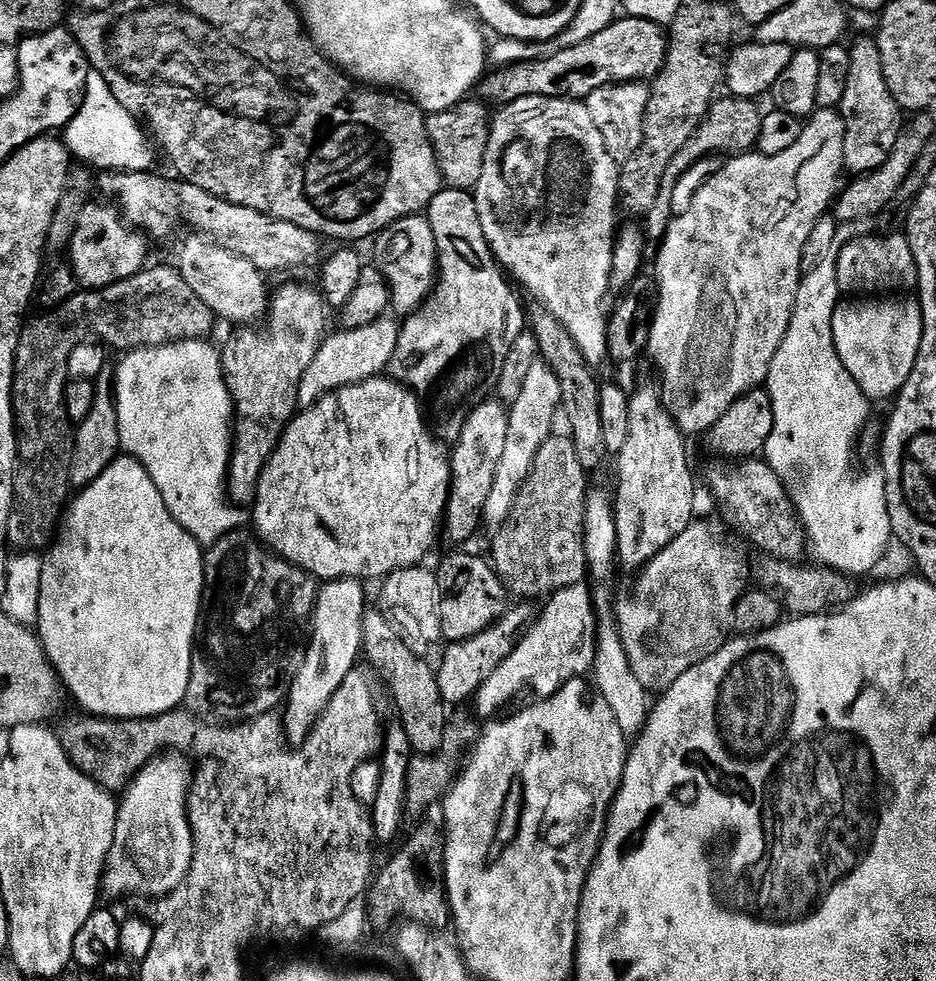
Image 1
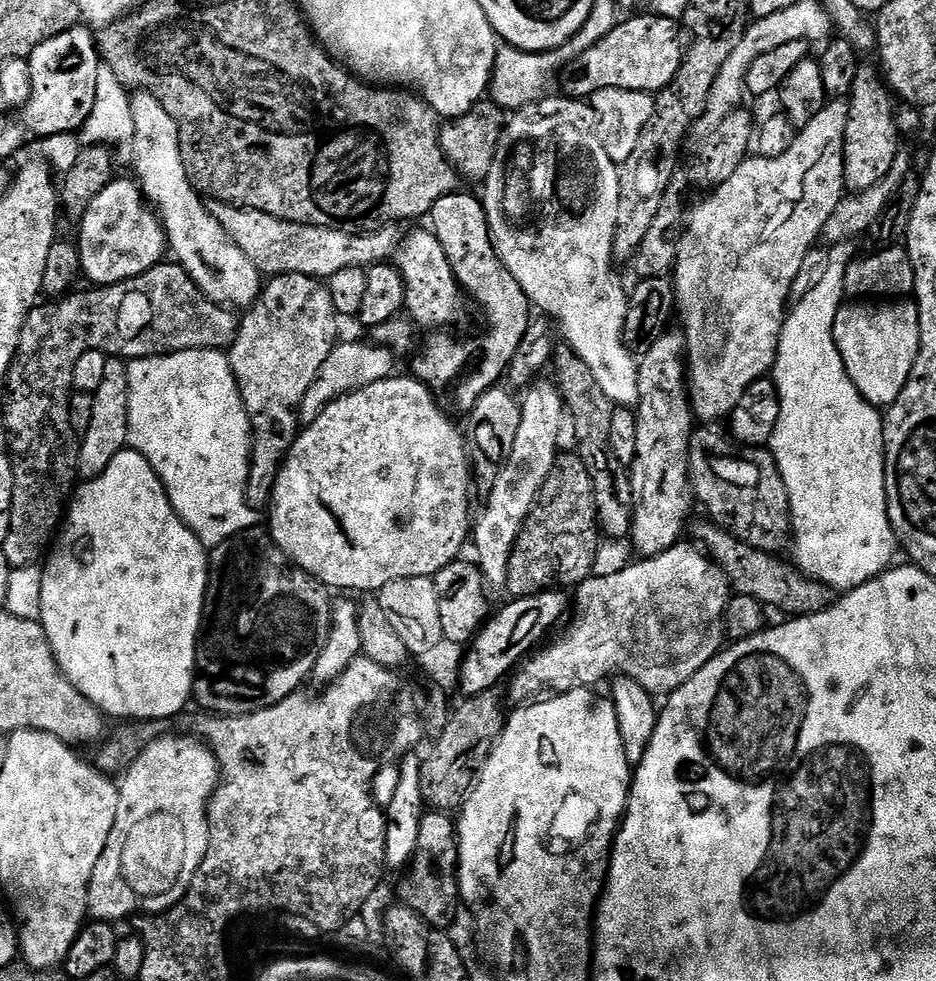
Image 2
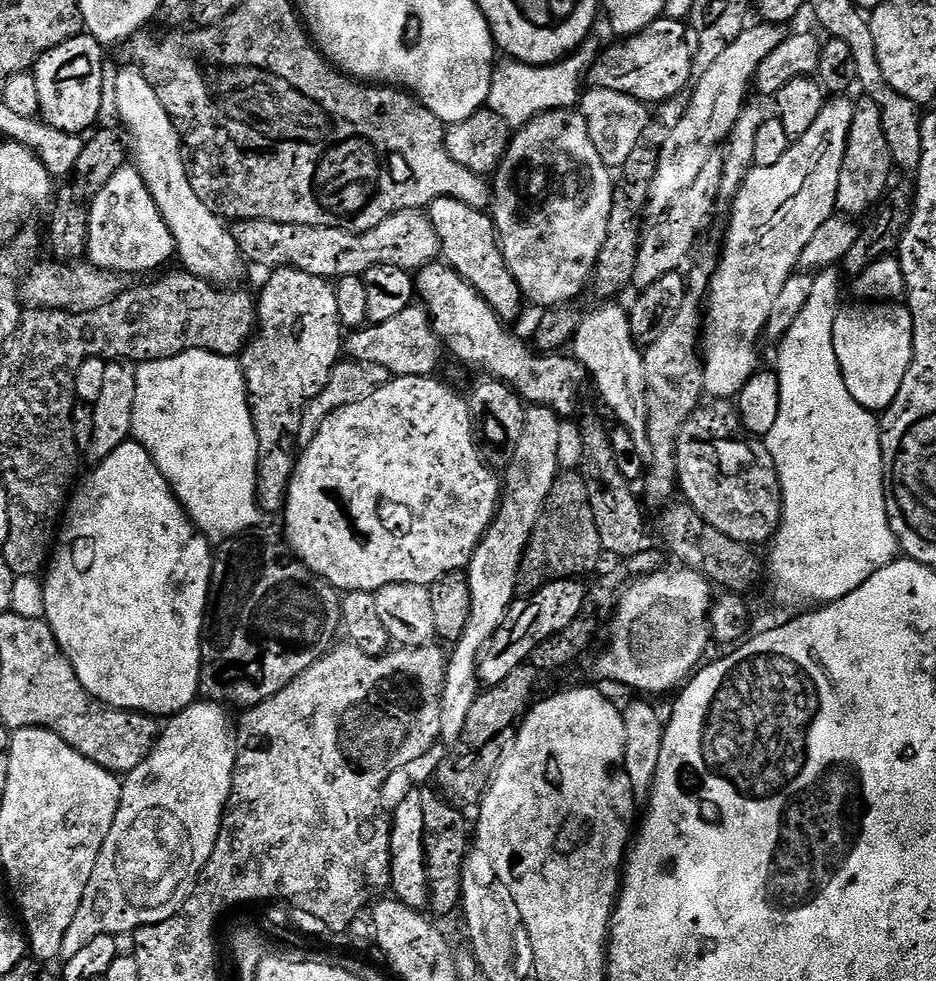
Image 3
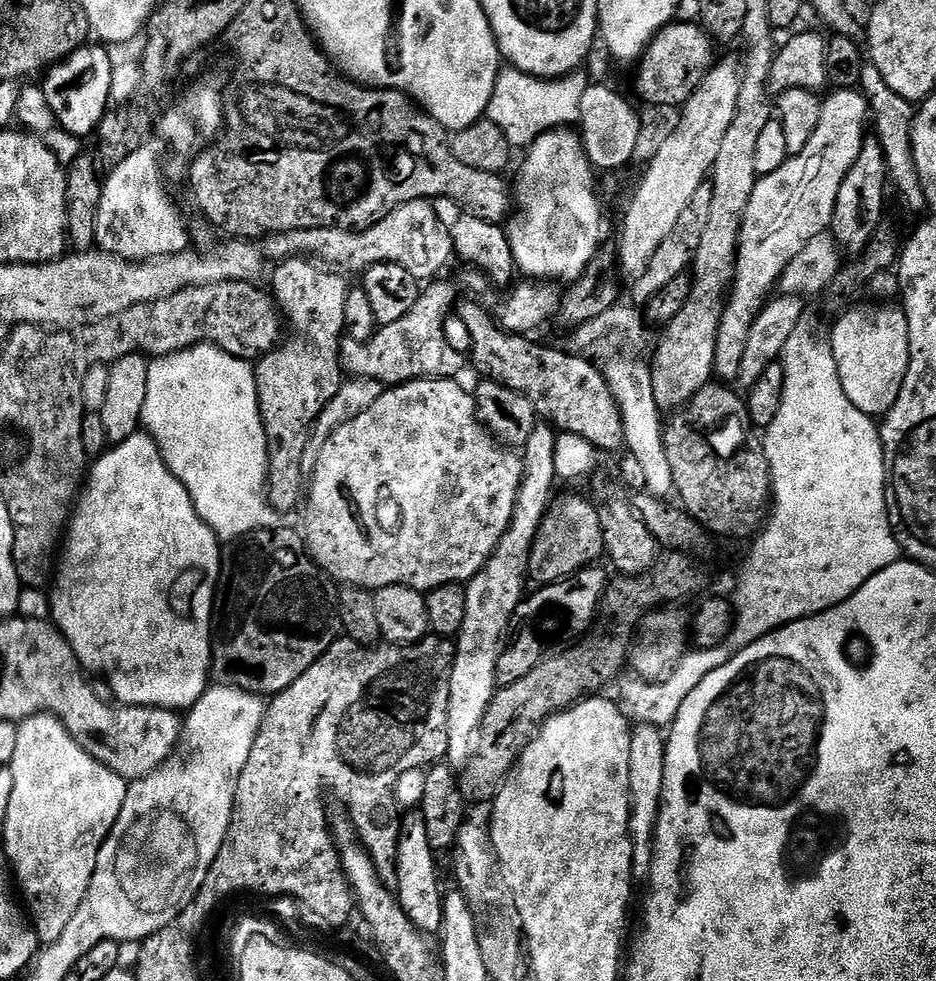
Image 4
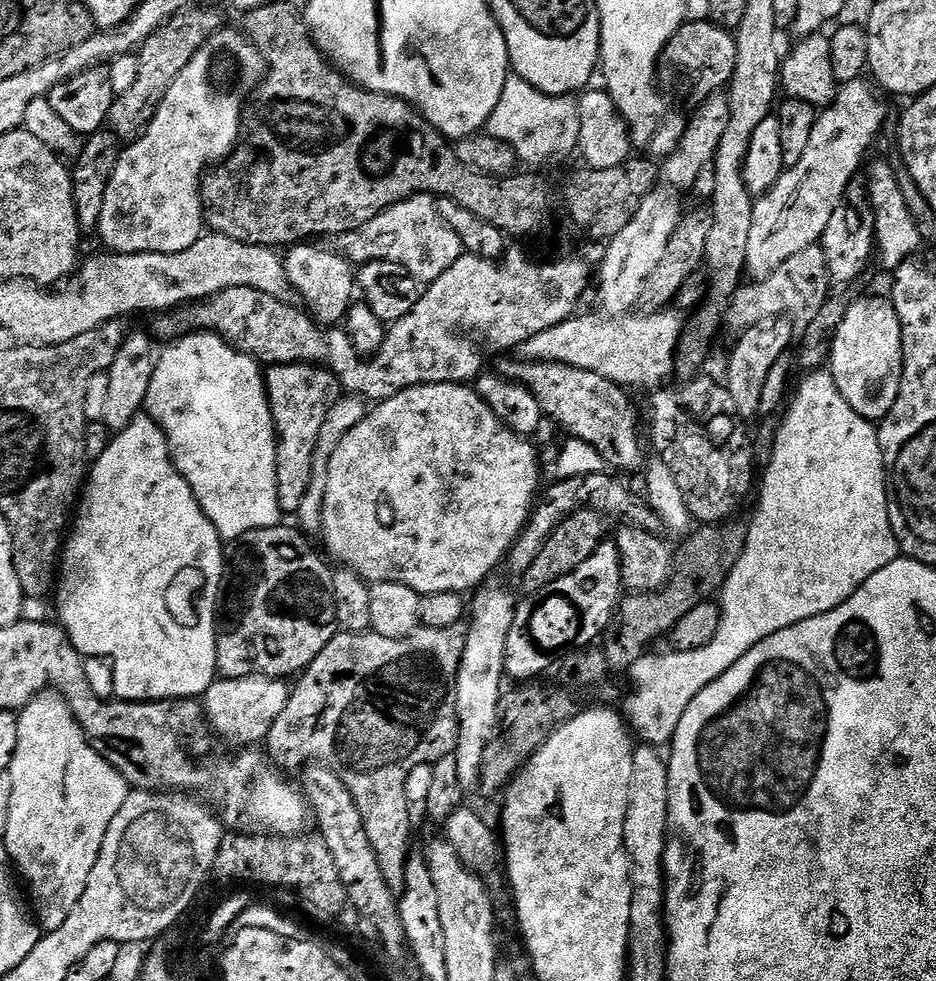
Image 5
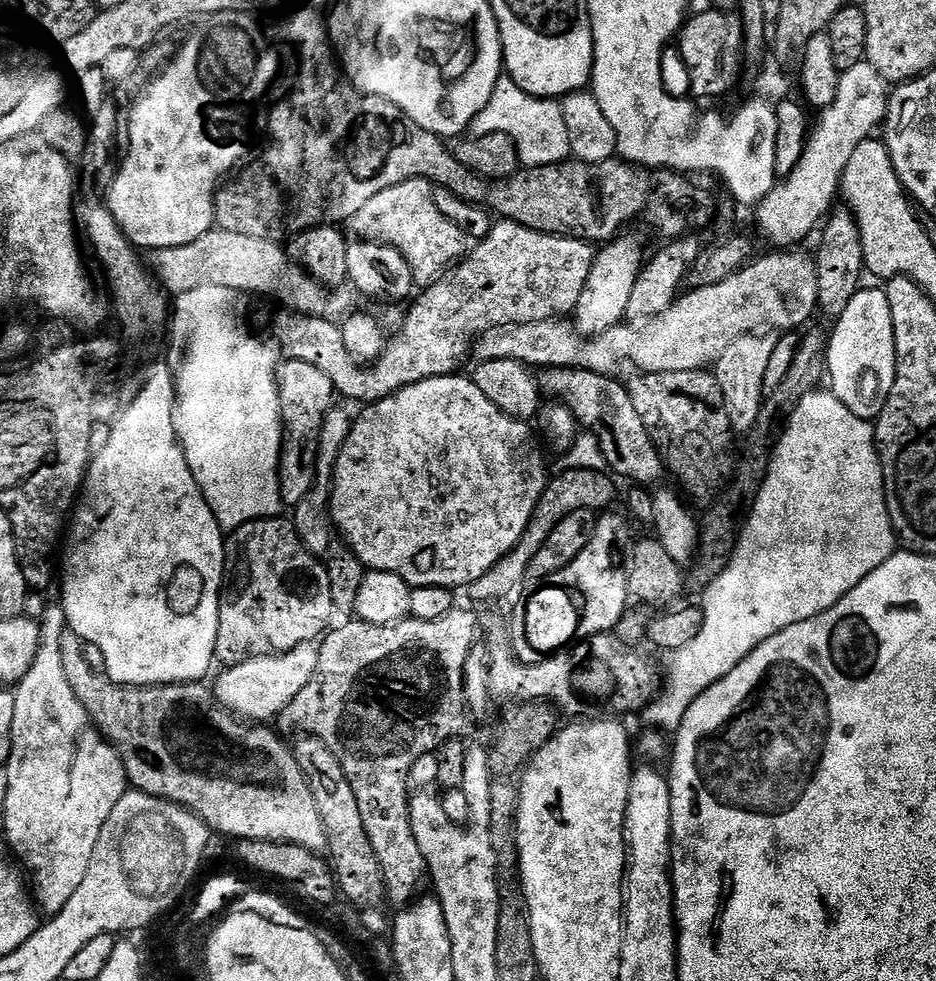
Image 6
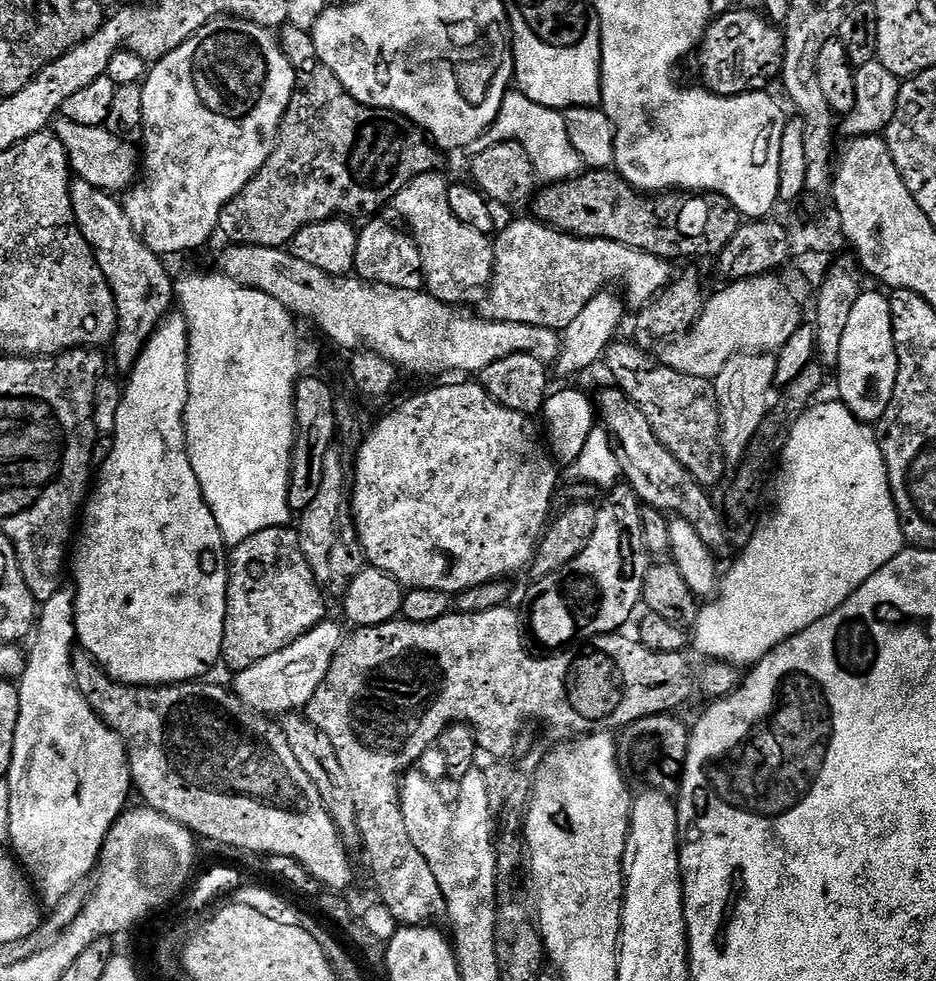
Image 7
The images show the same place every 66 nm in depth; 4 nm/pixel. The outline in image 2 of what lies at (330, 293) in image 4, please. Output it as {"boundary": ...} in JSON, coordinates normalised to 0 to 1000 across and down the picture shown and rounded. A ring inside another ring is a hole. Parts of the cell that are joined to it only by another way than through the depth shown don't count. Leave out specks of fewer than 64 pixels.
{"boundary":[[[321,278],[292,280],[278,303],[260,319],[252,348],[241,362],[265,429],[269,435],[269,470],[265,480],[265,512],[278,520],[290,515],[293,491],[318,443],[318,421],[327,398],[338,387],[344,369],[361,350],[361,323],[345,284]]]}

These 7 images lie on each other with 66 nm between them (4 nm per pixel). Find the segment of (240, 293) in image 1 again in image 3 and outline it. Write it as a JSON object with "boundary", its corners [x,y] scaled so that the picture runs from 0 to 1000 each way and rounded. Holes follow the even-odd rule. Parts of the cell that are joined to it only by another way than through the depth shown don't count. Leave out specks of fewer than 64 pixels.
{"boundary":[[[136,68],[124,73],[125,112],[123,117],[126,121],[128,120],[129,124],[127,123],[127,125],[135,131],[136,138],[143,148],[143,169],[150,174],[151,181],[156,186],[160,198],[186,243],[188,261],[197,268],[193,269],[196,276],[205,277],[212,283],[223,285],[232,292],[247,291],[255,283],[256,267],[259,268],[259,260],[254,247],[248,241],[248,232],[231,217],[225,216],[216,206],[216,202],[212,202],[212,198],[207,198],[207,190],[203,190],[203,181],[201,180],[199,159],[194,154],[194,136],[188,123],[184,121],[177,108],[173,108],[167,90],[160,88],[160,84],[150,74],[149,69]]]}

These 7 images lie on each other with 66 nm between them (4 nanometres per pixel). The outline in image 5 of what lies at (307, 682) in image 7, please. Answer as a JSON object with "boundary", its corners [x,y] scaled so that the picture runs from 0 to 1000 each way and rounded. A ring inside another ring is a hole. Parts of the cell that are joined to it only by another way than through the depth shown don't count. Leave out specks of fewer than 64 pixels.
{"boundary":[[[264,689],[246,693],[232,691],[218,704],[216,717],[222,736],[236,755],[252,758],[248,760],[274,760],[283,753],[288,740],[303,723],[310,701],[302,692],[288,689]]]}

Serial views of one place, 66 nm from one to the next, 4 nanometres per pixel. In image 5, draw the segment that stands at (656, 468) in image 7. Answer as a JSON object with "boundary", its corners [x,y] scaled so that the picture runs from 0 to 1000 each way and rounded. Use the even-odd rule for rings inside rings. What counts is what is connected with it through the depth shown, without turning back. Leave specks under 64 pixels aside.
{"boundary":[[[550,366],[536,368],[532,375],[533,382],[542,383],[544,387],[566,397],[571,406],[575,406],[578,421],[584,427],[587,424],[596,435],[604,436],[610,448],[621,449],[635,455],[635,459],[639,459],[639,463],[643,463],[646,474],[651,478],[659,477],[659,479],[654,478],[659,482],[675,481],[678,477],[687,478],[689,476],[690,464],[688,465],[688,457],[684,454],[684,432],[679,429],[679,416],[675,413],[674,406],[667,401],[670,399],[663,392],[643,385],[643,381],[635,381],[630,377],[622,377],[596,369]]]}

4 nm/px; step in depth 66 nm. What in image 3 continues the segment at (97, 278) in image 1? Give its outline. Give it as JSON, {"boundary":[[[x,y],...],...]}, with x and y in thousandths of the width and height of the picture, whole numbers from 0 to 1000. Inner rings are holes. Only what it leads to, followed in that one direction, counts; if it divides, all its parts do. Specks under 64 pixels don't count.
{"boundary":[[[134,169],[109,190],[107,196],[97,201],[94,213],[94,256],[93,268],[105,271],[114,277],[134,279],[132,277],[162,277],[171,273],[179,264],[188,261],[188,248],[156,190],[150,174],[144,169]]]}

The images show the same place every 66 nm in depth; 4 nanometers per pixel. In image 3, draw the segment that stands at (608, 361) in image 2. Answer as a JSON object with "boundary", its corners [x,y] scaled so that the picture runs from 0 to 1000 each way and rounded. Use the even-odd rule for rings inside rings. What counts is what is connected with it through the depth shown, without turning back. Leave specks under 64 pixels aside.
{"boundary":[[[595,112],[580,114],[578,118],[572,118],[566,125],[559,127],[556,135],[546,140],[543,152],[538,154],[538,160],[524,183],[524,219],[526,227],[530,229],[530,243],[534,246],[534,254],[538,260],[538,266],[543,268],[543,274],[556,293],[557,299],[562,300],[573,310],[585,310],[581,312],[603,312],[611,306],[624,294],[624,288],[634,284],[637,276],[637,264],[643,255],[643,247],[647,247],[647,230],[652,230],[652,214],[654,213],[654,198],[656,195],[656,175],[649,171],[639,161],[639,153],[635,153],[635,145],[630,141],[630,133],[626,128],[623,117],[615,112]],[[645,308],[632,319],[625,321],[615,333],[615,341],[609,352],[614,366],[619,367],[624,374],[625,380],[637,390],[645,412],[658,423],[657,431],[671,439],[675,448],[675,454],[686,463],[692,460],[692,411],[690,410],[690,373],[688,372],[688,361],[678,348],[675,347],[674,328],[672,319],[662,315],[658,308]]]}

